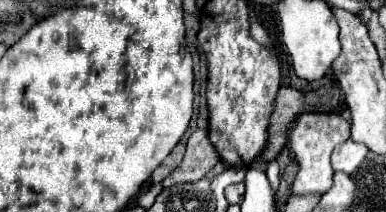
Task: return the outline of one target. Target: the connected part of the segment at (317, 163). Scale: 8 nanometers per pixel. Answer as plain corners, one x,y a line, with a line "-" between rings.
304,112
296,116
294,124
288,130
288,148
294,154
300,170
292,184
292,194
324,194
332,186
334,170
330,166
330,154
334,146
350,138
350,122
340,114
318,114

